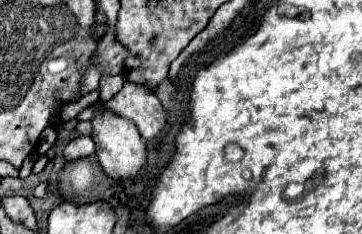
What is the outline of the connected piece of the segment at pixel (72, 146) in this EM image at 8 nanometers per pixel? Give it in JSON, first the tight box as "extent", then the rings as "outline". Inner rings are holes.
{"extent":[63,137,95,161],"outline":[[[75,137],[71,143],[65,145],[63,149],[63,159],[65,161],[75,161],[81,157],[89,157],[95,153],[95,143],[91,137]]]}

